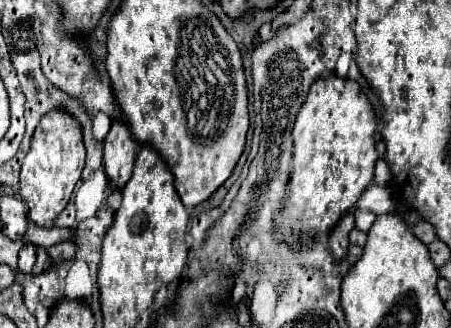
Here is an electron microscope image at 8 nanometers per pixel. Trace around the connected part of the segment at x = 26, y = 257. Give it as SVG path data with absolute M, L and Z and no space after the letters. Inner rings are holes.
M24 243L24 247L20 249L20 255L18 255L18 267L22 269L24 275L30 275L34 263L36 263L36 245Z

